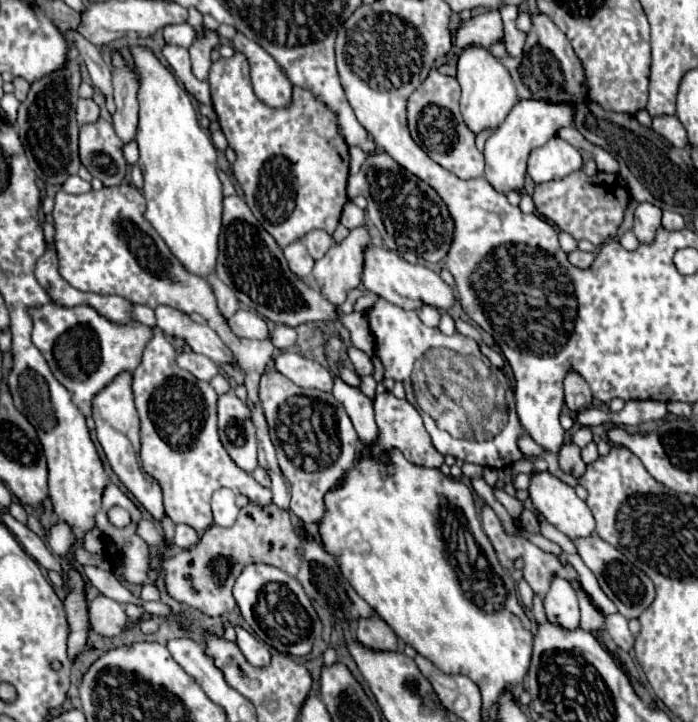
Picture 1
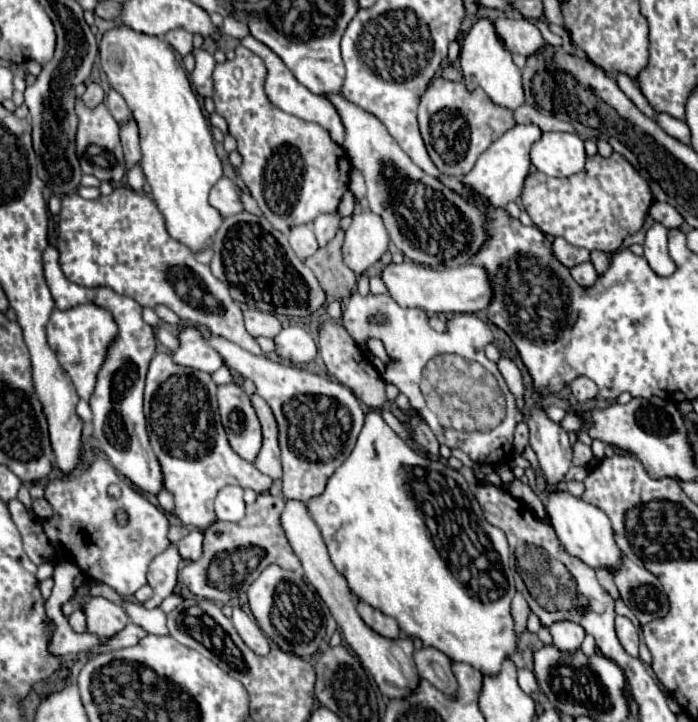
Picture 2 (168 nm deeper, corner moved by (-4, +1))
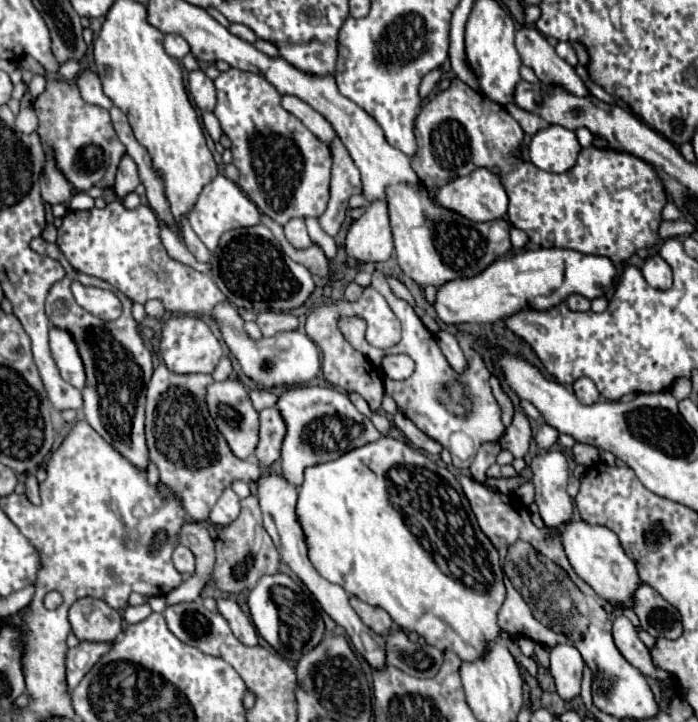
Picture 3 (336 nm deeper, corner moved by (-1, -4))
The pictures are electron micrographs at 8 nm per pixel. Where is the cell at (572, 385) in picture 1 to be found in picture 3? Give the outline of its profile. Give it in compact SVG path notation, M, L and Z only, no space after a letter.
M580 377L574 383L574 393L576 393L576 397L582 405L594 405L600 399L600 393L598 393L596 385L588 377Z

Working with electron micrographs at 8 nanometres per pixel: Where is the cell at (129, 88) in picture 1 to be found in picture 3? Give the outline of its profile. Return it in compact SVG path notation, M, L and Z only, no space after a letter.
M126 155L120 165L118 165L118 173L116 173L116 183L114 183L114 193L118 199L124 199L128 193L134 193L134 189L140 185L140 177L138 177L138 169L136 163L130 159L130 155Z

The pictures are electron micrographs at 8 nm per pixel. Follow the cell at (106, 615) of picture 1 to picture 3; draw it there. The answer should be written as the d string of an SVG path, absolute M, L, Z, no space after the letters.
M94 597L78 599L70 611L68 621L80 641L108 643L122 633L122 617L106 601Z

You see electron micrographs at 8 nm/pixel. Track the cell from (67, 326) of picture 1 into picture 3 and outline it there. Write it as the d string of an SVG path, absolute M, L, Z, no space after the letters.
M52 327L50 329L50 351L60 369L62 379L74 385L76 389L84 389L84 383L86 383L84 365L82 365L82 359L78 355L76 343L72 341L70 333Z

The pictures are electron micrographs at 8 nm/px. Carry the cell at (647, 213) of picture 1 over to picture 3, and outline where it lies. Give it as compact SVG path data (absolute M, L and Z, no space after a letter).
M656 253L650 255L642 267L642 275L646 279L646 283L654 289L670 289L672 287L672 269L670 265Z

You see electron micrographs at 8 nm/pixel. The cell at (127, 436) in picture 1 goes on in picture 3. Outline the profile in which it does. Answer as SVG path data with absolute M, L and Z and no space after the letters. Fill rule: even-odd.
M36 237L30 241L30 247L36 253L48 255L48 257L60 261L62 267L66 269L66 279L54 283L48 293L46 315L54 327L64 329L72 335L74 343L78 345L78 353L82 355L84 369L86 369L86 387L82 389L86 421L90 423L92 429L96 429L98 435L102 435L126 459L130 459L136 467L146 469L146 465L149 464L149 452L145 437L146 383L150 381L154 363L152 363L150 351L146 349L146 345L138 333L138 323L132 317L132 301L126 295L122 295L122 291L118 291L116 287L110 289L110 283L106 283L98 277L90 277L90 275L82 275L82 273L74 271L56 243L48 243L42 237ZM72 281L110 289L112 293L116 293L116 297L124 305L122 315L108 323L90 315L86 309L82 309L76 303L76 299L70 291Z

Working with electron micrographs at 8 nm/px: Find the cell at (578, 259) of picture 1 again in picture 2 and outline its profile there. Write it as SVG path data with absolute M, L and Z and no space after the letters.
M581 262L571 268L571 276L581 284L581 286L591 286L597 280L597 272L591 262Z

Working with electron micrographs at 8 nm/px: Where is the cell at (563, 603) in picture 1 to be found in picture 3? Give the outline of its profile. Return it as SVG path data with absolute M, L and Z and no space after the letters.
M556 645L550 651L550 673L556 683L556 693L570 703L580 695L584 661L576 647L572 645Z

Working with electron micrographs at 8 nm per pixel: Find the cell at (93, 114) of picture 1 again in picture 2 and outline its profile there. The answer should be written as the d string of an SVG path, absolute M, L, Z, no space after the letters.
M89 82L85 94L81 96L81 100L85 102L85 106L95 108L95 106L99 106L105 100L105 92L103 92L103 88L97 82Z

